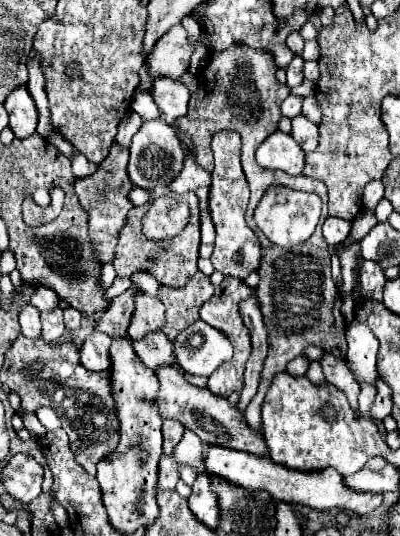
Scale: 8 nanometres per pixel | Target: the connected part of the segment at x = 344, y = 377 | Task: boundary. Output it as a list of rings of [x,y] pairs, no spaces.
[[[326,354],[320,362],[322,362],[322,368],[324,368],[326,382],[332,384],[332,386],[336,386],[336,388],[340,388],[348,396],[348,402],[350,402],[354,414],[358,416],[358,394],[360,394],[360,386],[354,380],[352,372],[348,370],[348,364],[344,360],[338,360],[332,354]]]

